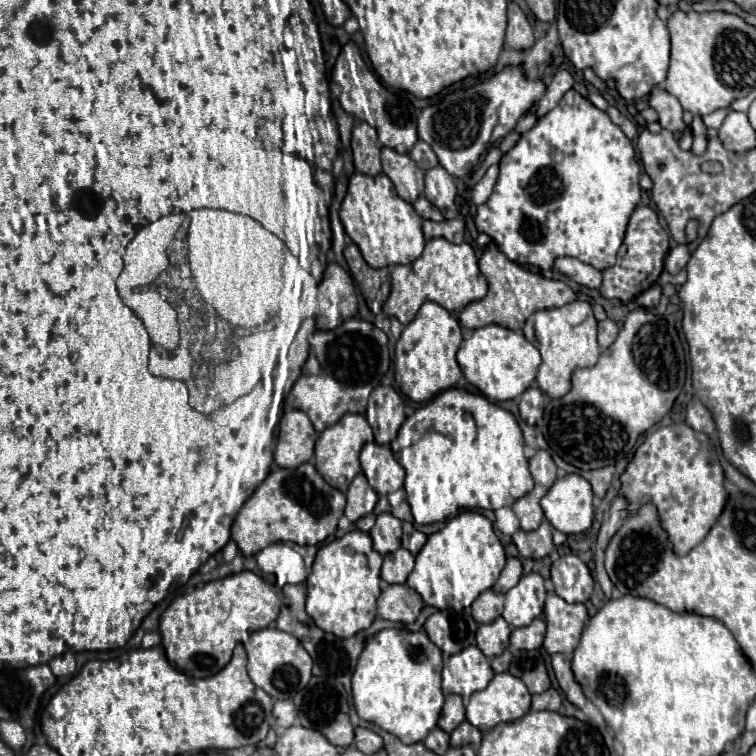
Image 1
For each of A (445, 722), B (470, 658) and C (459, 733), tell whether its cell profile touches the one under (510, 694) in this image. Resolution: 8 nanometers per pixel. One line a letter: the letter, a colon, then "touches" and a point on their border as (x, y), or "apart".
A: touches (465, 711)
B: touches (481, 689)
C: touches (473, 725)

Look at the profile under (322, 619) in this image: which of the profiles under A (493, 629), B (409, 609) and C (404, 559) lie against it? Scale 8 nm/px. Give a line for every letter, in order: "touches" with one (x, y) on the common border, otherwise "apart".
A: apart
B: touches (376, 600)
C: touches (380, 570)

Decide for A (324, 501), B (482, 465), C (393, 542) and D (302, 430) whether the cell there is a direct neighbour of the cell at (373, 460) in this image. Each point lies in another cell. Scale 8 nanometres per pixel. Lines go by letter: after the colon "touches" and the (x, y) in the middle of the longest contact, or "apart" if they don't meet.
A: apart
B: touches (399, 464)
C: apart
D: apart

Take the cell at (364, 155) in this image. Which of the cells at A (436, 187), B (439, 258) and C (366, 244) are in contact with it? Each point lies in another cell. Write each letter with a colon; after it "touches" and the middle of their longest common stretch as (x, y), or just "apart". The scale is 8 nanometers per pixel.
A: apart
B: apart
C: touches (367, 173)

